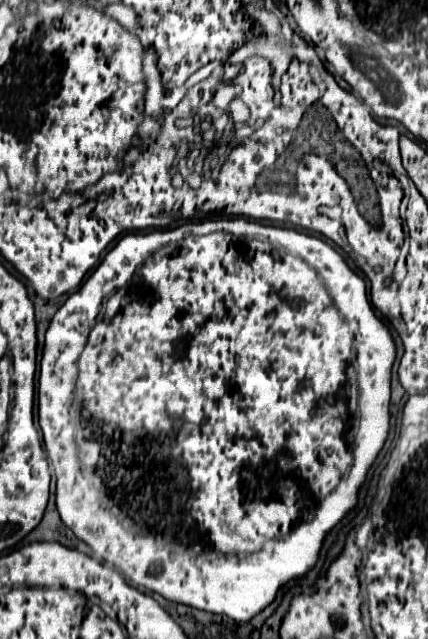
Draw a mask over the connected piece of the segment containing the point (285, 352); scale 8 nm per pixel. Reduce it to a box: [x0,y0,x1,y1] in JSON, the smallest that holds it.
[38,218,396,622]

